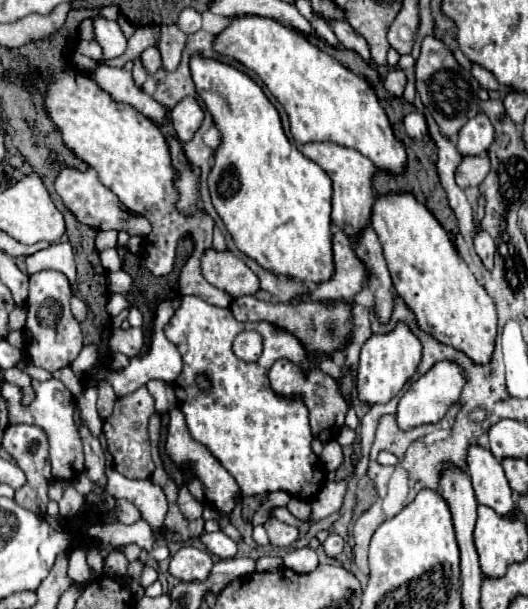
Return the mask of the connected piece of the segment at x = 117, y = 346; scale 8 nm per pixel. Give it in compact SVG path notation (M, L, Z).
M114 328L110 332L108 350L111 353L128 354L130 358L134 358L134 356L140 354L142 346L144 346L144 338L142 338L142 330L140 328L128 328L128 330Z

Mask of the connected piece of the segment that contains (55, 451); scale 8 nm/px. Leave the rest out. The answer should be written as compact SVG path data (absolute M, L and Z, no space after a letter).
M50 378L48 382L32 380L32 386L36 390L36 398L30 406L22 406L22 390L10 382L2 388L2 398L8 404L8 422L10 424L34 424L40 426L50 444L50 464L52 464L52 478L74 482L84 472L84 454L82 454L82 440L78 436L78 430L74 426L74 398L68 392L68 388L56 380Z

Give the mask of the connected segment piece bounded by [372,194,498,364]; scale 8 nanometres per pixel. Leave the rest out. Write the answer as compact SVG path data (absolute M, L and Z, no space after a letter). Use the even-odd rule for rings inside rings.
M412 194L378 196L372 228L380 238L396 294L414 312L420 330L464 352L474 364L488 364L494 354L498 316L492 298L478 286L446 230Z

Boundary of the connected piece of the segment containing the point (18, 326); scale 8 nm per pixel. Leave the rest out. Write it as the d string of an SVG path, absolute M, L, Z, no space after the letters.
M16 306L10 314L10 330L22 330L26 324L26 310L22 306Z

